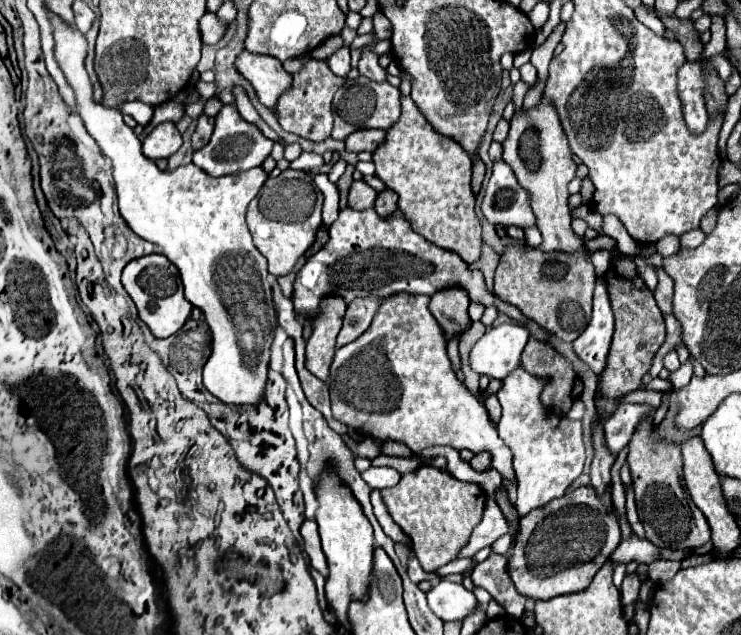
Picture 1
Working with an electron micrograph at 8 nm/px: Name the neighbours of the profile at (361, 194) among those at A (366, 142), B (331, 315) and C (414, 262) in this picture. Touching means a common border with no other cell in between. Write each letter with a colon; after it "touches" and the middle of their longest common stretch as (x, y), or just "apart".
A: apart
B: apart
C: touches (358, 210)

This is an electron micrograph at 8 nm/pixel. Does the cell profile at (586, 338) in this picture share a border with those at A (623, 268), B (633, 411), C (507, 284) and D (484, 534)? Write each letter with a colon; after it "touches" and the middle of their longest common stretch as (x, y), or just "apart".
A: touches (613, 326)
B: apart
C: touches (591, 312)
D: apart

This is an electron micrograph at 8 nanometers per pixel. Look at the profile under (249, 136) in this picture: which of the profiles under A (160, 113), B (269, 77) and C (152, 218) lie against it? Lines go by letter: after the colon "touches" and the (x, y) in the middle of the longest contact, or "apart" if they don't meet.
A: apart
B: apart
C: touches (225, 174)

